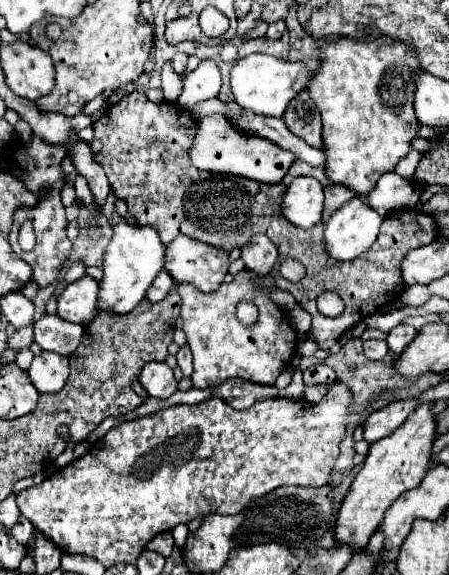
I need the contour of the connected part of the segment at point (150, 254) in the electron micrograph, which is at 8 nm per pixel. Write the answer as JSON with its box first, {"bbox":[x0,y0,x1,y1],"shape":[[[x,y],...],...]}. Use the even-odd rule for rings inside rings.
{"bbox":[98,190,164,312],"shape":[[[110,190],[106,196],[106,204],[102,206],[102,214],[106,216],[108,224],[112,226],[112,240],[104,252],[104,280],[100,282],[100,296],[98,296],[98,310],[108,312],[130,312],[136,304],[146,296],[150,284],[164,268],[164,252],[160,236],[156,228],[150,226],[132,226],[116,212],[116,196]]]}

